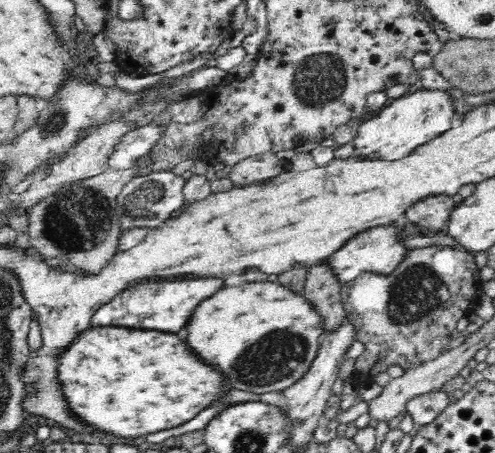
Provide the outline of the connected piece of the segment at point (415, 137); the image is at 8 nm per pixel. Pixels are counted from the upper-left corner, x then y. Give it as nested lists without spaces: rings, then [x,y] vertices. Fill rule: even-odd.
[[[422,88],[391,100],[386,107],[374,114],[371,120],[363,121],[358,128],[353,145],[356,155],[374,160],[399,160],[410,155],[418,146],[426,145],[452,129],[456,104],[452,93],[446,90]]]

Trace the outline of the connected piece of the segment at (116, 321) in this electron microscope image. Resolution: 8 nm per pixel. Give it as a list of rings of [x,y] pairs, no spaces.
[[[216,275],[206,278],[192,278],[192,276],[180,276],[180,278],[146,278],[130,284],[130,288],[116,294],[108,304],[102,304],[94,316],[90,326],[92,328],[104,328],[104,326],[134,326],[134,328],[148,328],[148,330],[174,330],[180,332],[186,328],[192,320],[194,310],[200,306],[200,302],[208,300],[218,290],[224,289],[226,280]]]

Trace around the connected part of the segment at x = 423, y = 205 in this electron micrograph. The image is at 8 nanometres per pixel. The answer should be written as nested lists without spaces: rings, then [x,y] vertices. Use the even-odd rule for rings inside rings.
[[[447,195],[427,197],[414,203],[405,216],[407,222],[420,226],[423,232],[434,234],[445,229],[456,206],[457,203]]]

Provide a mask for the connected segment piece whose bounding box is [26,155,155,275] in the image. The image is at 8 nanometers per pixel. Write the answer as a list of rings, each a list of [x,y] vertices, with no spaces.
[[[146,155],[145,157],[139,157],[136,160],[136,164],[132,167],[118,170],[109,169],[102,174],[86,178],[86,180],[74,182],[74,184],[64,186],[58,192],[50,194],[48,198],[44,198],[44,200],[36,203],[26,212],[29,218],[29,244],[32,246],[33,251],[42,260],[53,258],[66,260],[66,263],[70,262],[72,266],[80,268],[82,274],[100,274],[108,262],[115,256],[118,240],[120,240],[120,234],[123,232],[117,213],[118,196],[122,193],[128,182],[139,176],[140,170],[150,167],[154,162],[153,156]]]

